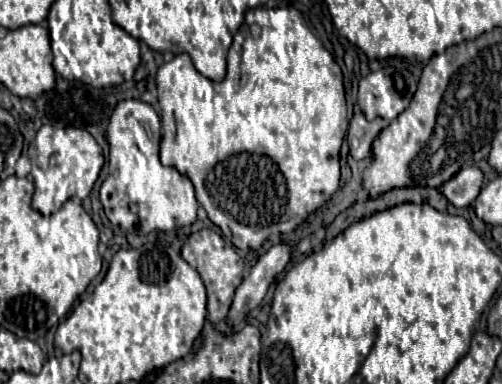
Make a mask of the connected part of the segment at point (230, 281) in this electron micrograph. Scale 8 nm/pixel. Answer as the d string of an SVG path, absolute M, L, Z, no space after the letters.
M208 228L194 232L186 238L186 242L182 246L182 258L192 268L196 268L204 280L204 286L208 292L208 320L216 326L218 322L222 322L226 318L226 312L230 308L230 300L234 298L234 288L242 282L244 262L236 254L236 250L222 240L222 236L218 236L214 230L208 230Z

